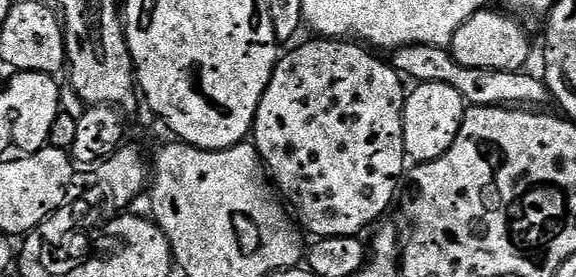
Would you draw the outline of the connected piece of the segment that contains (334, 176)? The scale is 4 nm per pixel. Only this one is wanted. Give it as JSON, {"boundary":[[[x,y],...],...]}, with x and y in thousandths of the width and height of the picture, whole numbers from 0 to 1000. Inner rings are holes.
{"boundary":[[[554,134],[523,166],[509,162],[509,181],[502,195],[498,184],[479,227],[469,303],[448,375],[434,498],[484,711],[498,733],[516,805],[536,848],[549,845],[542,852],[550,863],[580,852],[615,859],[630,848],[630,830],[644,801],[661,798],[658,787],[681,744],[688,682],[689,700],[696,682],[696,632],[705,614],[705,296],[679,220],[665,224],[653,199],[658,191],[611,144]]]}

